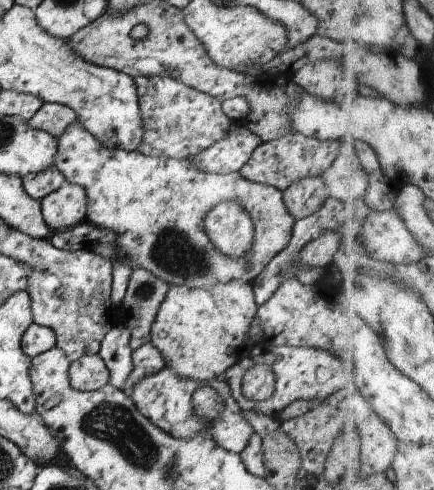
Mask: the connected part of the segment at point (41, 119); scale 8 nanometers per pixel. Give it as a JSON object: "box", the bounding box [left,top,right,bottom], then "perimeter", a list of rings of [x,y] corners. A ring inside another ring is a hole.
{"box":[28,102,77,139],"perimeter":[[[44,102],[33,121],[28,121],[34,129],[45,131],[56,139],[65,129],[77,121],[77,113],[68,106],[54,102]]]}

